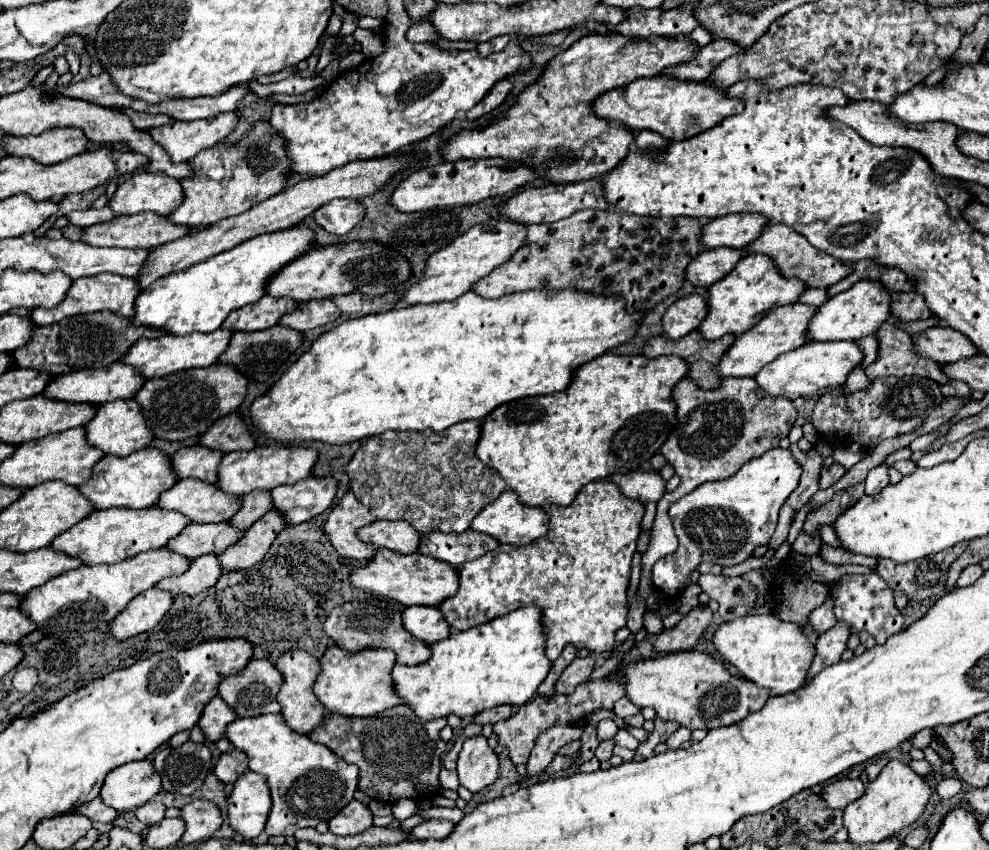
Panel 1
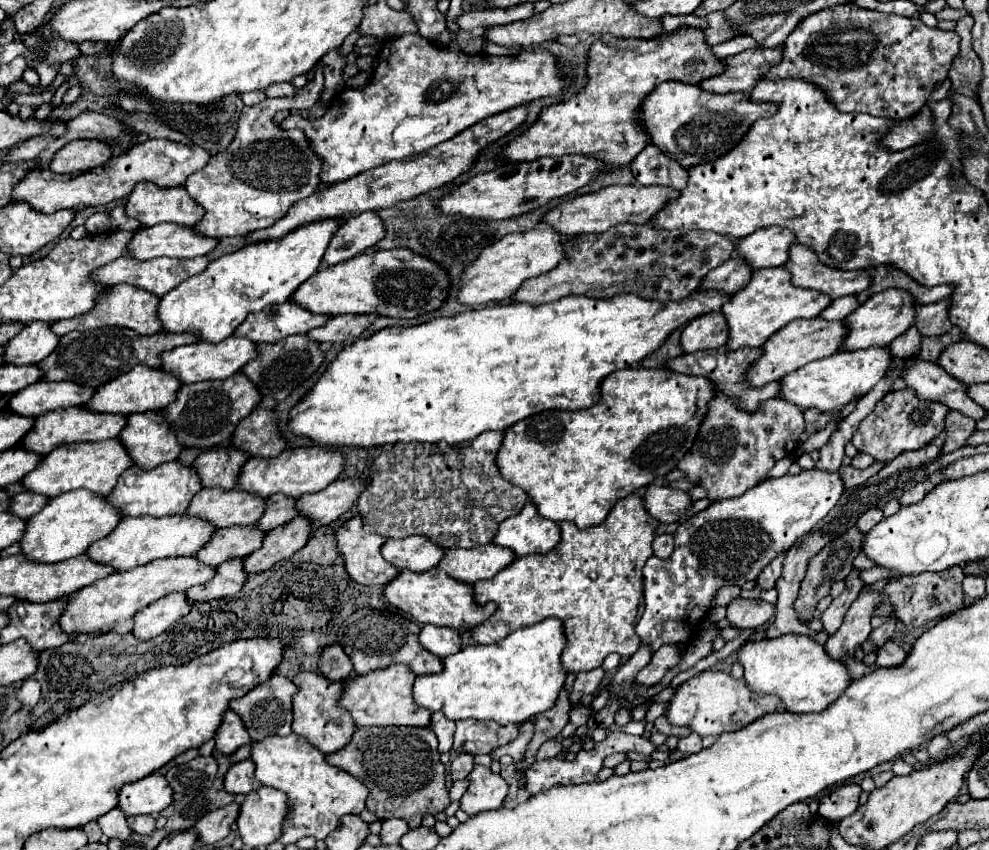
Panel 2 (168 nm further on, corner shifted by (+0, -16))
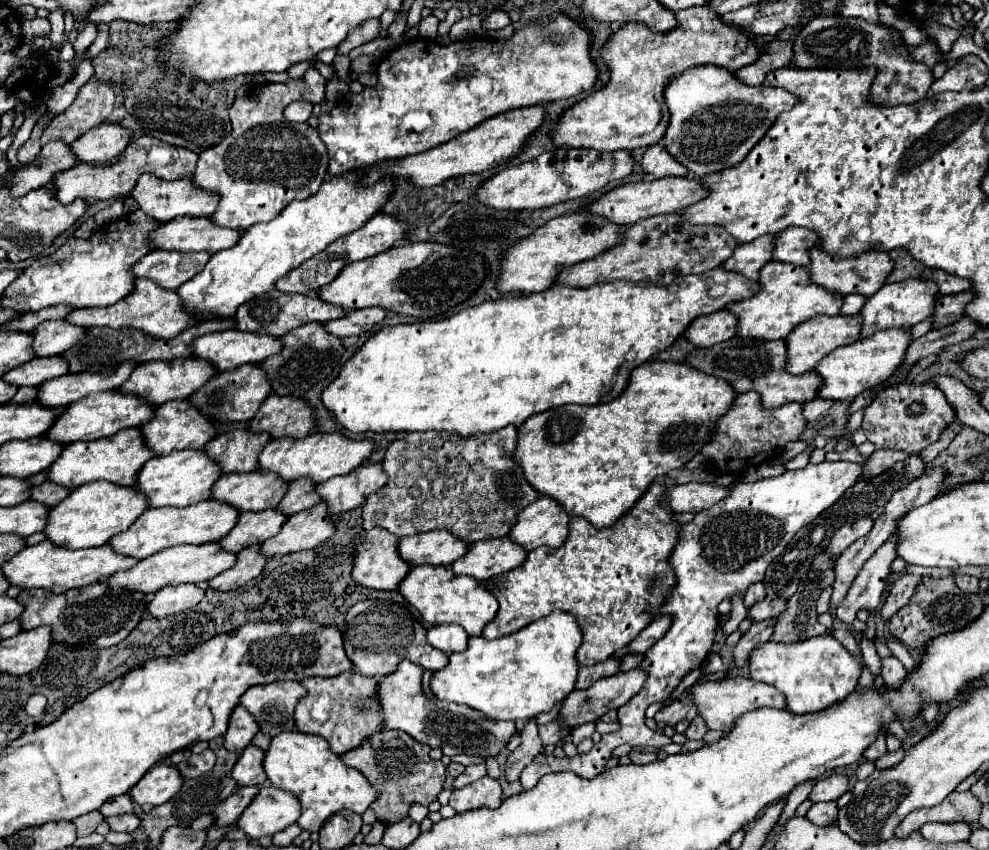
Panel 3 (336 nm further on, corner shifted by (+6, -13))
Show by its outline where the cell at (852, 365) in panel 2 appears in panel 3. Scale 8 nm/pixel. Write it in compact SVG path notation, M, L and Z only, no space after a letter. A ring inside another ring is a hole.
M887 329L887 331L875 333L873 337L869 337L865 341L855 341L851 345L837 347L829 355L825 355L819 361L819 365L813 369L823 379L823 385L819 387L817 395L821 399L831 399L831 401L855 399L859 393L879 385L881 381L885 381L887 377L893 375L897 365L901 365L905 349L909 347L909 343L911 343L909 331Z

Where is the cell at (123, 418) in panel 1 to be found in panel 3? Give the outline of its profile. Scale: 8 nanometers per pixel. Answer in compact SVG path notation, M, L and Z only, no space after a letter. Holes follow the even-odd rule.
M179 399L157 405L153 409L153 419L143 423L139 429L145 445L155 455L169 455L175 449L203 449L205 443L209 443L215 435L213 425L209 425L209 421L205 421L205 417L197 413L197 409L193 409L191 405L185 405L185 401L179 401Z

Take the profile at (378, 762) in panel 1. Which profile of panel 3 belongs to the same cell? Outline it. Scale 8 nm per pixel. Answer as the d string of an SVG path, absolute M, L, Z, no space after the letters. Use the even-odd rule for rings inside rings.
M383 729L365 737L359 747L343 753L341 761L361 771L373 785L373 789L379 793L379 797L371 805L377 819L383 823L399 823L401 819L407 817L409 807L413 803L429 805L443 791L447 769L441 761L433 761L429 757L429 751L431 751L429 745L419 743L417 739L413 739L403 731Z

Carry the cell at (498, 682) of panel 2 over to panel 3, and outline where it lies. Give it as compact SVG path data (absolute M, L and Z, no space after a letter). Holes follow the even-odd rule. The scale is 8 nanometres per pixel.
M565 611L533 621L519 633L489 641L485 637L469 637L467 649L451 653L445 669L431 677L431 693L449 703L463 703L485 713L489 719L517 721L531 719L549 711L557 701L565 699L575 689L577 661L575 651L581 643L581 629Z

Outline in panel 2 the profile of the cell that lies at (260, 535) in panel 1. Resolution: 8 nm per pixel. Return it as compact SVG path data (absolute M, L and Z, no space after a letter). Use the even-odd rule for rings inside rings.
M297 516L289 524L273 528L271 532L267 532L263 546L255 554L245 558L245 572L249 576L259 574L263 570L269 570L277 562L291 558L299 548L307 544L311 534L311 520L307 520L305 516Z

